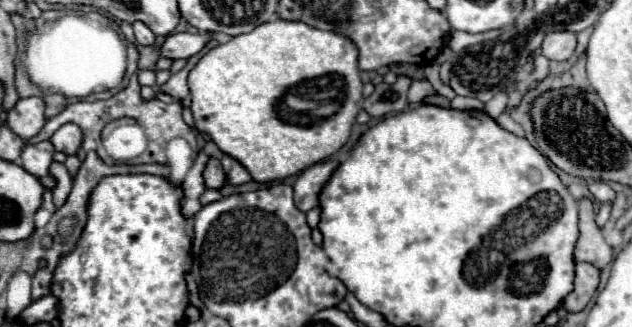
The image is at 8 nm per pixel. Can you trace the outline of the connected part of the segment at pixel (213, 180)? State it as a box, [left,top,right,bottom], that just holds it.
[203,158,227,188]

